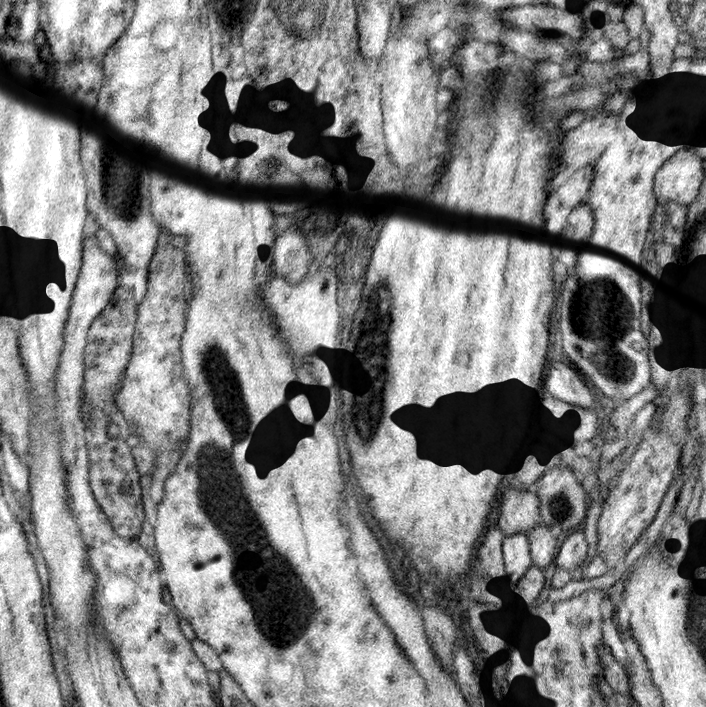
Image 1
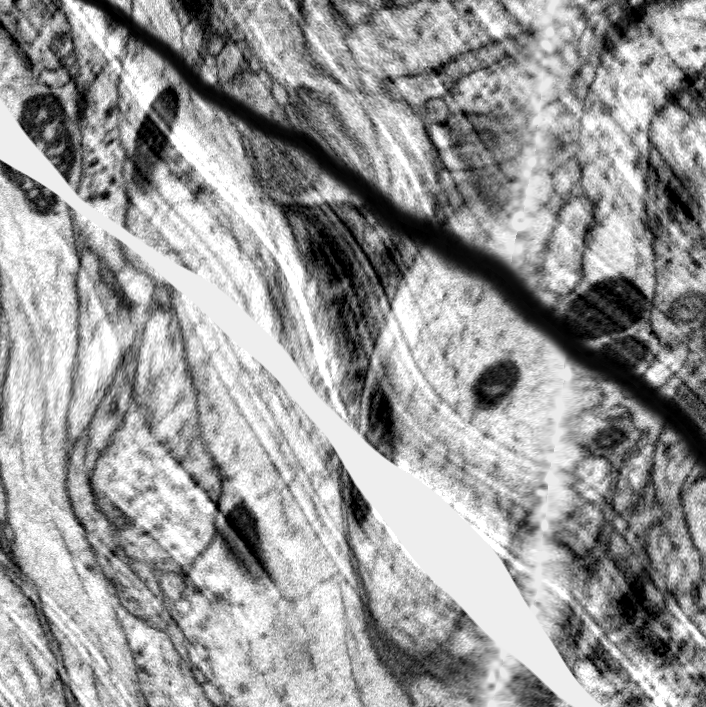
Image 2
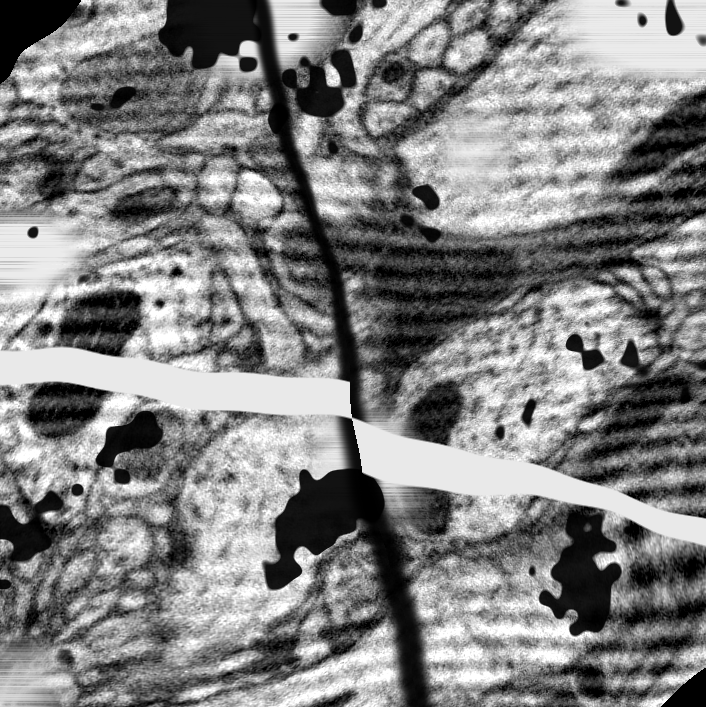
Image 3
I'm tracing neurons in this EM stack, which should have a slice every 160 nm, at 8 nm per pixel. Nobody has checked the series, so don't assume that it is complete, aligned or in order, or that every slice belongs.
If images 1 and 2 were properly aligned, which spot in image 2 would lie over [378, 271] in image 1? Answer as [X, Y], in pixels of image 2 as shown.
[400, 290]

